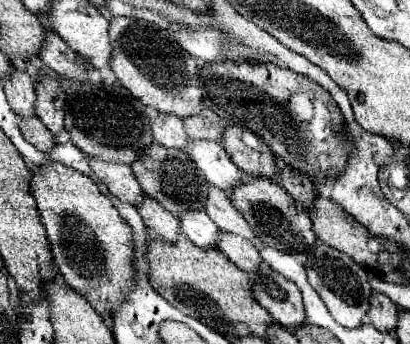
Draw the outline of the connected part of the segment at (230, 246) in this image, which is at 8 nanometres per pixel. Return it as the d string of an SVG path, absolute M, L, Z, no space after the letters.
M222 231L220 251L246 273L258 273L262 269L262 257L258 255L258 249L250 245L250 241L242 241L242 237L232 237L232 233Z

